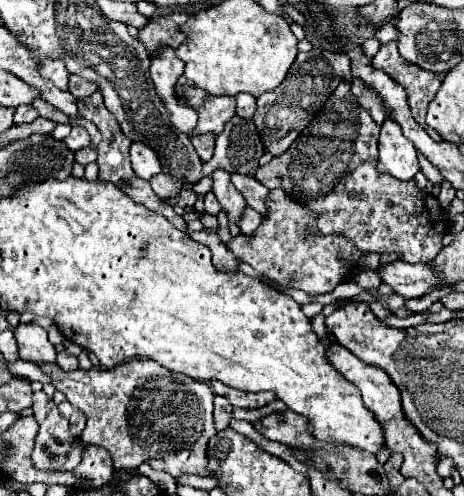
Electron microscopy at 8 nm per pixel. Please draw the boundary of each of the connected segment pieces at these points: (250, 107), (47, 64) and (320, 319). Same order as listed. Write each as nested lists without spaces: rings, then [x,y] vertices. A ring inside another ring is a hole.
[[[238,94],[236,100],[238,100],[236,114],[242,118],[252,118],[252,114],[256,110],[256,98],[252,94]]]
[[[44,60],[38,64],[38,74],[42,74],[42,78],[50,80],[56,88],[60,90],[68,90],[68,70],[66,66],[62,66],[62,60]]]
[[[318,314],[318,316],[314,316],[314,318],[312,318],[312,330],[318,334],[320,342],[326,346],[326,342],[328,342],[328,340],[326,340],[326,336],[324,336],[324,334],[326,334],[328,330],[326,330],[326,324],[324,324],[324,314]]]

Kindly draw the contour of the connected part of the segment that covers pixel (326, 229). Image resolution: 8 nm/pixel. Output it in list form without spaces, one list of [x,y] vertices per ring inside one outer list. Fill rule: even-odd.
[[[340,82],[334,94],[326,100],[322,110],[314,116],[314,122],[294,140],[294,146],[286,154],[274,156],[270,164],[256,170],[256,180],[268,190],[282,188],[298,202],[306,204],[310,210],[318,212],[318,228],[322,234],[344,234],[362,252],[398,252],[404,262],[426,264],[436,258],[442,248],[442,236],[448,232],[448,222],[438,200],[422,192],[414,180],[398,180],[376,168],[380,126],[370,118],[370,114],[358,104],[356,96],[350,92],[350,82]]]

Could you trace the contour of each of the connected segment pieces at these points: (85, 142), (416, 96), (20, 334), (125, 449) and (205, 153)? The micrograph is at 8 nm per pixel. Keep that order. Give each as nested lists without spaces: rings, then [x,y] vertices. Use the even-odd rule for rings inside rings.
[[[72,126],[70,136],[64,138],[64,144],[66,144],[72,152],[78,152],[78,150],[90,146],[90,136],[88,136],[88,132],[86,132],[82,126]]]
[[[396,40],[382,44],[380,50],[376,52],[376,56],[372,58],[372,66],[384,70],[386,74],[390,74],[390,78],[394,78],[396,82],[400,82],[406,90],[408,90],[408,104],[410,104],[410,112],[412,118],[426,128],[426,132],[436,142],[442,141],[440,134],[432,128],[426,126],[424,118],[426,118],[426,108],[432,102],[432,98],[436,96],[438,88],[440,88],[440,80],[434,72],[426,72],[410,62],[406,62],[396,48]]]
[[[18,324],[14,328],[14,338],[22,360],[32,362],[56,362],[56,350],[48,340],[44,328],[36,324]]]
[[[130,360],[112,370],[80,368],[74,372],[64,372],[58,364],[38,364],[38,368],[52,380],[56,390],[60,390],[74,408],[80,408],[86,414],[88,422],[80,434],[80,440],[84,444],[94,444],[108,450],[116,470],[136,470],[146,462],[174,478],[184,474],[210,476],[210,470],[206,470],[206,446],[216,434],[216,428],[212,420],[214,394],[206,382],[198,382],[186,374],[174,374],[158,366],[154,360]]]
[[[208,132],[208,134],[196,134],[196,136],[192,134],[190,136],[192,146],[194,146],[194,150],[196,150],[196,154],[200,156],[202,162],[208,162],[210,156],[214,154],[214,138],[216,138],[216,134],[212,134],[212,132]]]

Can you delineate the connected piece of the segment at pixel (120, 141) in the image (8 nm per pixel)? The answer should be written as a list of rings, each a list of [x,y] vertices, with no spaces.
[[[94,92],[92,96],[88,96],[88,98],[84,98],[84,100],[78,100],[78,112],[80,112],[82,118],[94,122],[94,124],[98,126],[100,134],[102,134],[102,140],[100,140],[100,144],[98,144],[98,160],[96,160],[98,170],[100,170],[100,172],[98,172],[98,178],[104,180],[104,182],[112,182],[112,184],[118,186],[126,196],[130,196],[134,202],[146,206],[148,210],[164,214],[178,230],[182,230],[182,232],[186,232],[186,234],[196,234],[196,232],[190,232],[190,230],[188,230],[188,224],[184,222],[184,218],[178,216],[178,214],[174,212],[174,208],[172,208],[168,202],[164,202],[160,196],[154,194],[154,190],[150,188],[150,182],[148,182],[148,180],[142,180],[142,178],[138,178],[138,176],[134,174],[134,170],[132,170],[132,166],[130,166],[130,154],[128,154],[128,148],[130,148],[132,142],[130,142],[130,138],[126,138],[126,136],[122,134],[122,130],[120,130],[120,126],[118,126],[118,120],[116,120],[114,114],[110,114],[108,108],[104,106],[102,94],[100,94],[100,92]]]

